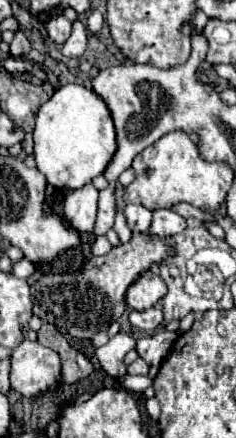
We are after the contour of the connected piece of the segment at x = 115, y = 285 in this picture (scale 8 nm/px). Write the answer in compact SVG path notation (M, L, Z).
M133 232L131 240L115 246L105 256L93 256L81 270L65 274L45 274L31 286L33 314L43 320L43 324L55 324L65 328L73 338L89 340L97 332L107 330L111 322L119 320L125 310L127 288L137 282L137 278L159 266L165 258L175 256L169 238L157 238L151 232Z

